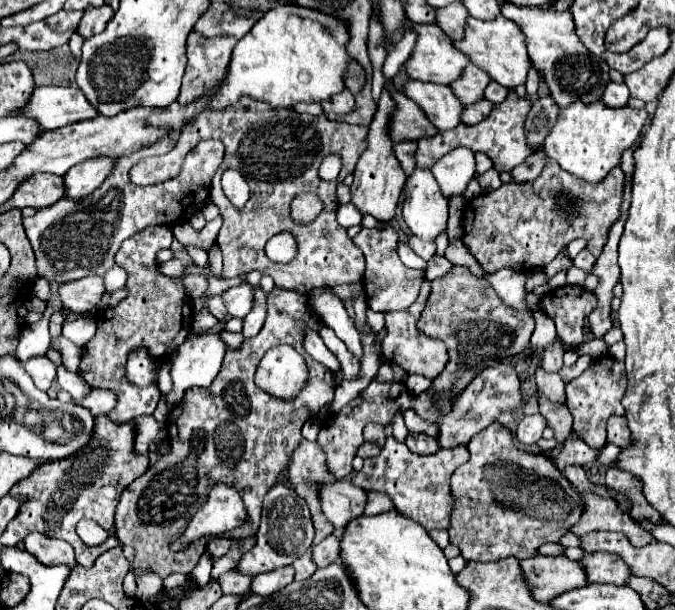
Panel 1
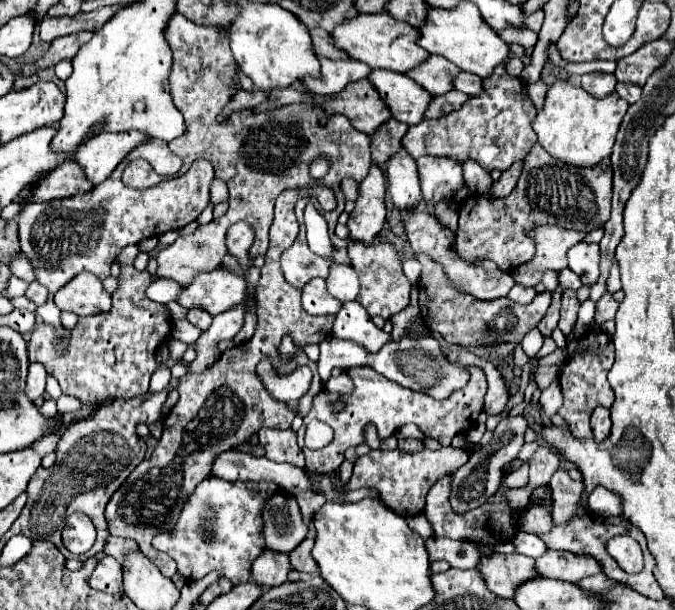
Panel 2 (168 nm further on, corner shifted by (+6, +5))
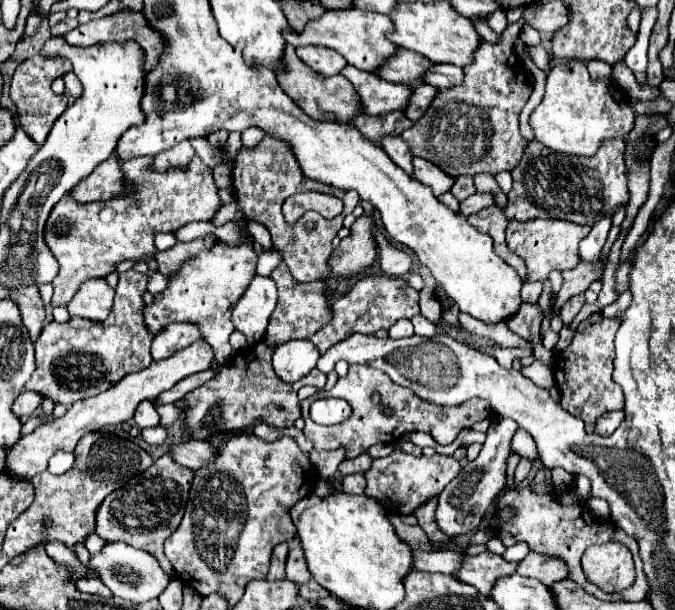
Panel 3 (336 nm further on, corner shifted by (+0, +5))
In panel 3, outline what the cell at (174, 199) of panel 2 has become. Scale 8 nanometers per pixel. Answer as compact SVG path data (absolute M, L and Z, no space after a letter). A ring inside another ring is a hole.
M196 155L186 167L174 167L164 173L156 173L150 169L152 157L136 157L132 161L126 161L124 173L128 183L134 181L136 191L128 197L118 197L110 201L98 201L98 203L76 203L72 195L64 195L58 205L52 209L48 221L46 221L46 245L54 253L56 261L60 263L60 273L52 281L54 285L54 297L52 297L52 307L58 305L68 305L70 299L76 295L80 285L88 279L96 277L106 277L108 273L116 271L116 265L122 261L140 261L146 257L154 257L156 247L154 247L154 235L160 231L176 231L186 223L192 221L210 221L220 205L220 197L216 191L216 183L212 179L212 169L206 167Z

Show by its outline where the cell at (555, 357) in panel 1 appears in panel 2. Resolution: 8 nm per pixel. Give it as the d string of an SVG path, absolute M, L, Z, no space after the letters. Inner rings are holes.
M556 287L556 291L552 293L552 303L544 315L544 319L538 323L538 331L544 337L550 337L552 331L558 327L558 311L560 311L560 295L562 295L562 287Z

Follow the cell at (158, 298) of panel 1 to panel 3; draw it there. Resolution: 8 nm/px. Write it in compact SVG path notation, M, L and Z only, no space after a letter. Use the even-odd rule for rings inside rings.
M134 269L120 273L114 309L110 317L102 323L94 323L82 317L72 317L66 323L52 321L44 325L42 335L34 343L36 371L24 389L42 393L42 397L48 397L54 403L70 407L76 401L104 393L124 375L144 369L150 363L150 343L152 343L152 335L142 325L142 309L144 309L142 294L147 291L147 283L148 277L136 273Z

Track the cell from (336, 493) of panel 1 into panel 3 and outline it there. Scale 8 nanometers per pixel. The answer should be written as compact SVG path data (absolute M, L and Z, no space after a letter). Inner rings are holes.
M184 441L184 443L172 443L168 447L168 453L178 465L184 465L192 471L200 469L204 463L216 459L216 449L208 445L206 441Z

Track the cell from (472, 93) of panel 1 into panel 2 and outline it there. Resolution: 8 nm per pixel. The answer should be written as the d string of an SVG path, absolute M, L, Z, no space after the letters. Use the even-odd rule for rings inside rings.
M432 55L428 61L406 73L410 79L414 79L418 85L422 85L432 95L442 95L448 91L454 91L454 77L458 77L458 71L454 63L446 61L444 57Z

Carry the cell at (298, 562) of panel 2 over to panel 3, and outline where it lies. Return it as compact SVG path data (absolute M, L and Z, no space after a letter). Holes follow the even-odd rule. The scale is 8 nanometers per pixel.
M298 545L290 547L290 553L288 553L288 561L286 561L286 579L294 581L296 585L302 585L306 581L312 579L308 567L306 567L306 561L304 561L304 553Z

